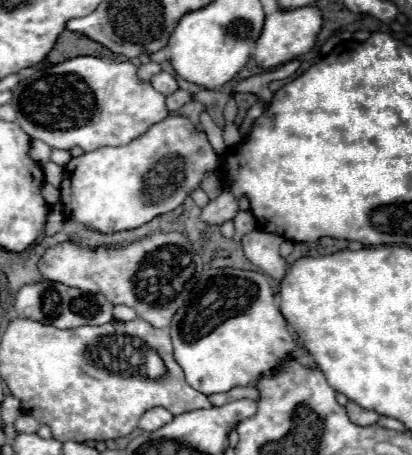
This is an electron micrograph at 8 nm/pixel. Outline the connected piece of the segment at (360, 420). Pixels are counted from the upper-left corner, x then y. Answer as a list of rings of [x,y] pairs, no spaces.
[[[348,402],[346,410],[348,410],[348,418],[350,418],[354,424],[358,424],[358,426],[370,426],[370,424],[376,424],[378,418],[380,418],[376,412],[364,410],[364,408],[360,408],[360,406],[354,404],[354,402]]]

